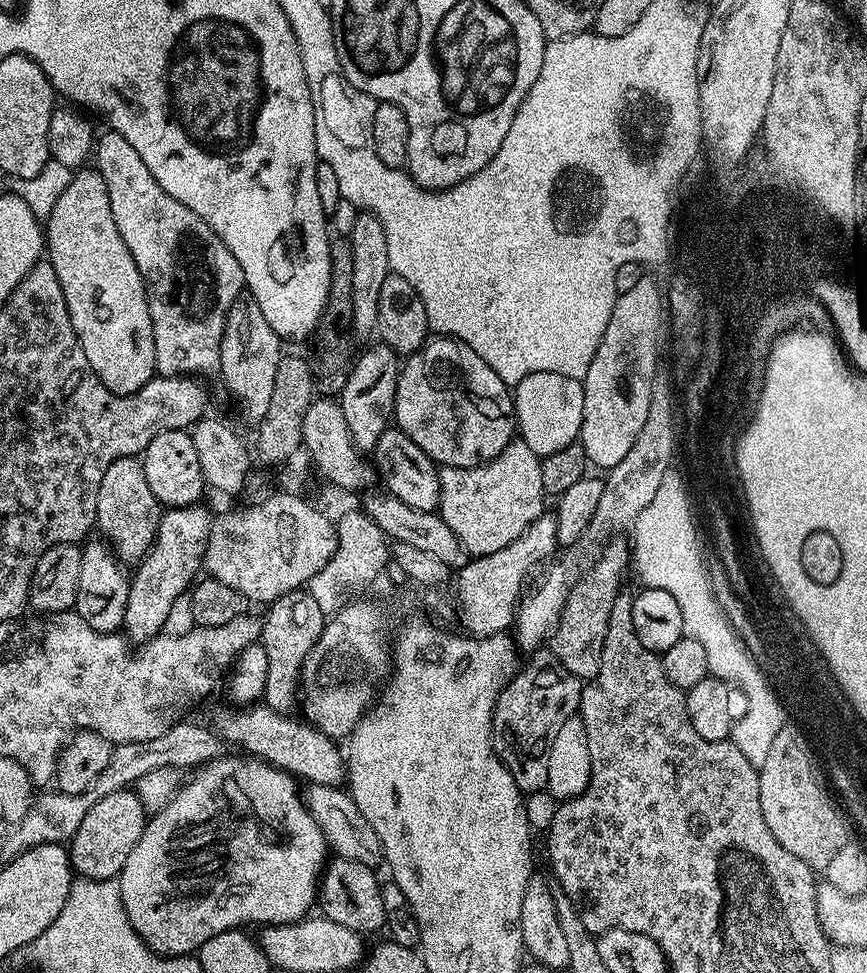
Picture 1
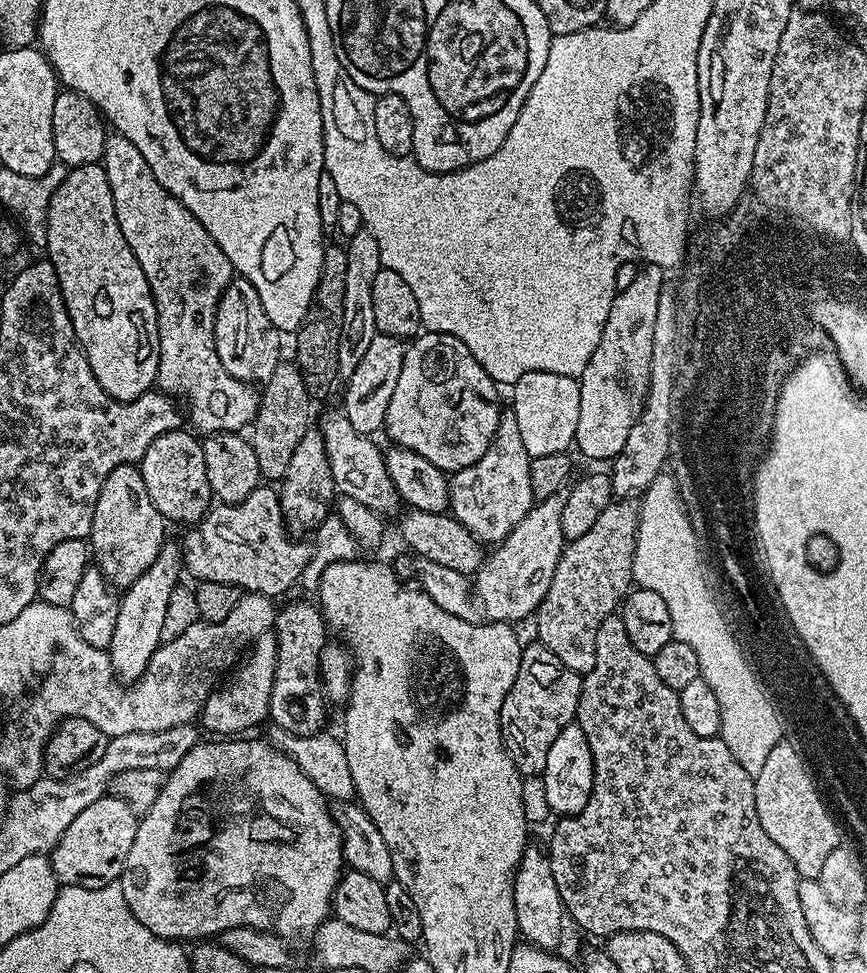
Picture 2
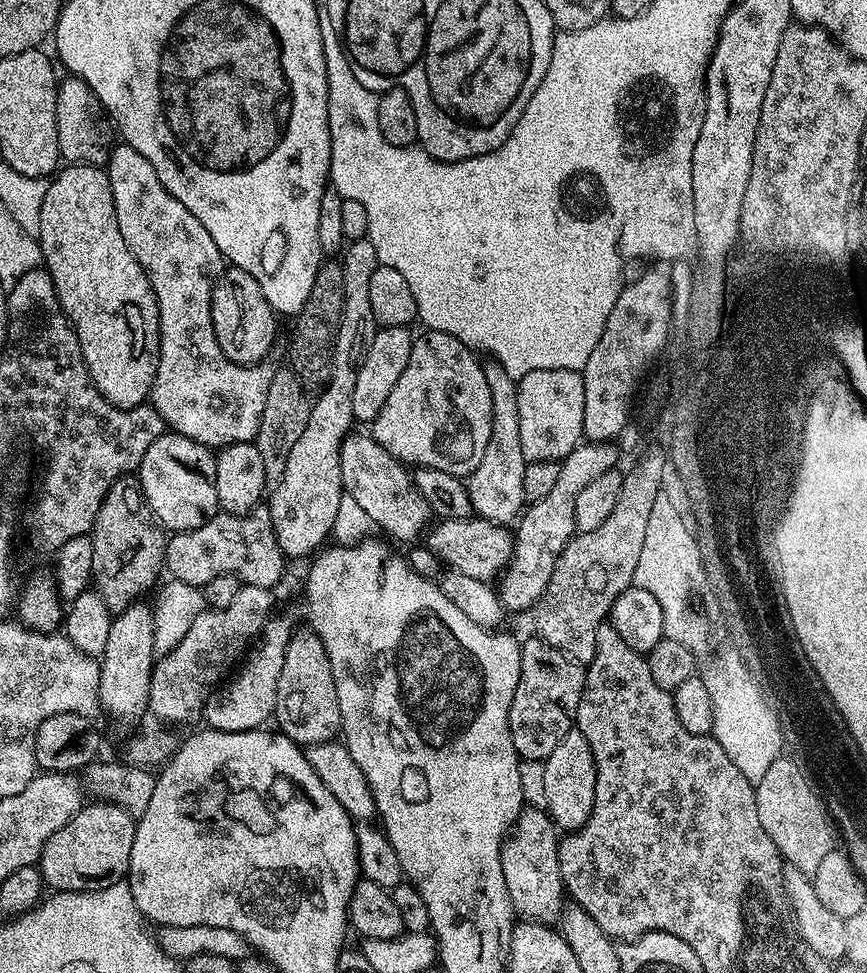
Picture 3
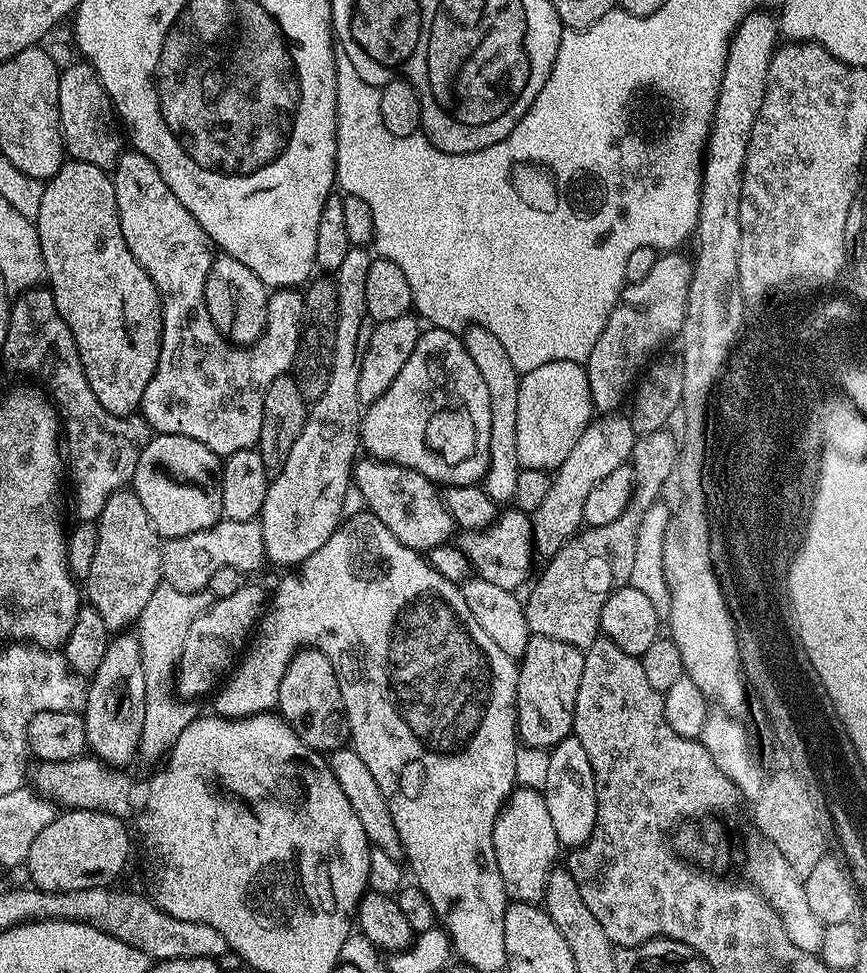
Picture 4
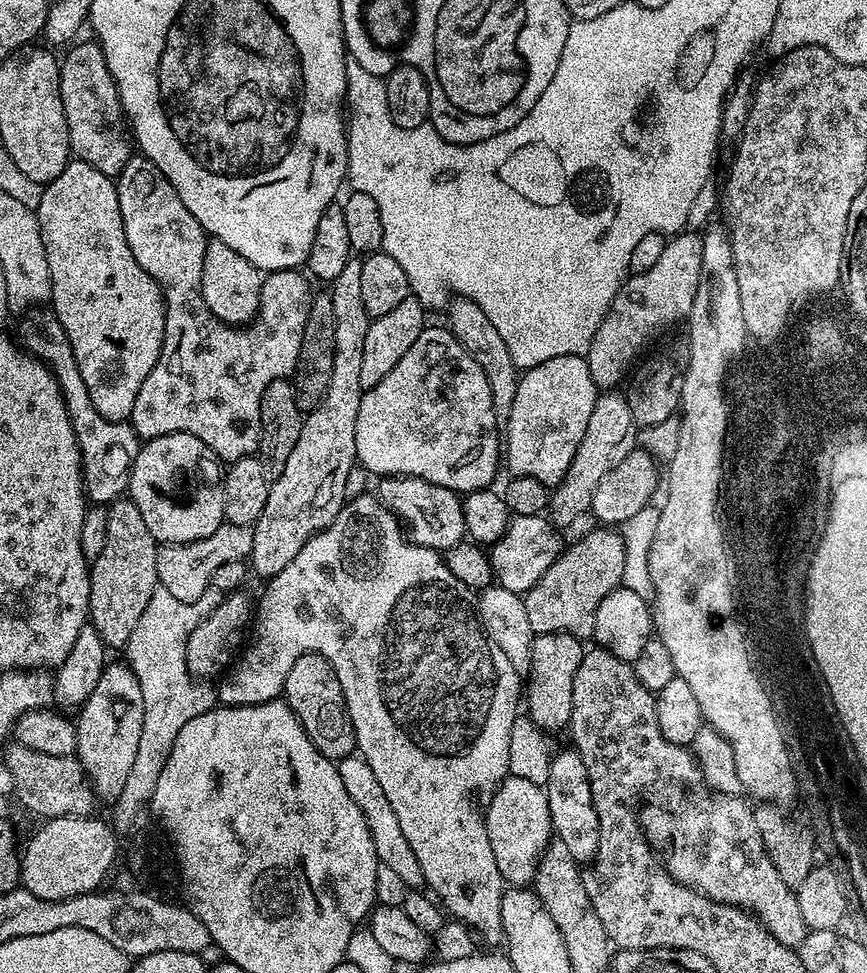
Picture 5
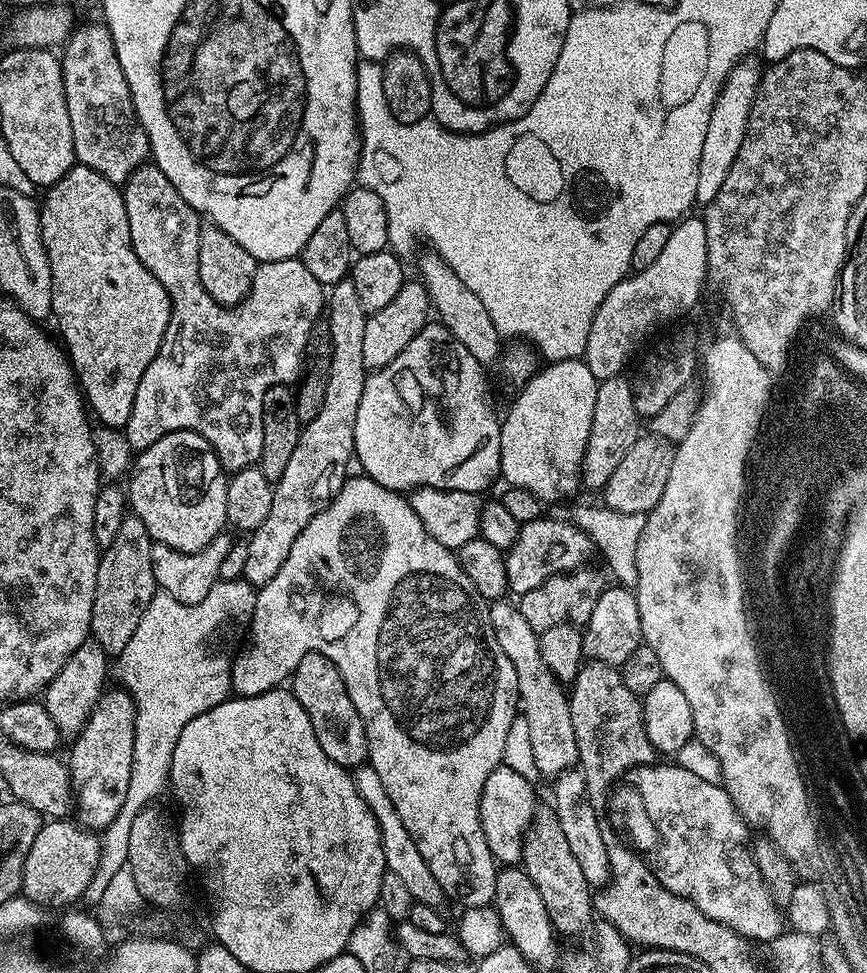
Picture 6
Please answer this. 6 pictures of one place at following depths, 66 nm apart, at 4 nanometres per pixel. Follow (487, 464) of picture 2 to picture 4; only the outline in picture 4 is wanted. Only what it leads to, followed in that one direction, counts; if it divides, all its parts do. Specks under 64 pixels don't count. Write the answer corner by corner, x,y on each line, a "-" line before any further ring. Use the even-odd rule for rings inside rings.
473,324
462,332
464,349
474,358
482,382
486,382
486,391
490,393
490,458
484,472
482,487
490,499
497,502
511,501
514,485
518,482
521,466
518,462
518,386
521,373
506,355
502,342
494,338
480,324

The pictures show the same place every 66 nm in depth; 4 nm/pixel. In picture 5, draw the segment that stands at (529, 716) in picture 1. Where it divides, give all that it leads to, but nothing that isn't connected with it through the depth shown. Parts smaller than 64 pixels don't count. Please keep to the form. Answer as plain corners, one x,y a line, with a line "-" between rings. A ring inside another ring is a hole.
544,632
533,637
530,684
526,686
526,712
537,727
545,732
564,729
571,723
574,675
586,651
583,641
565,632

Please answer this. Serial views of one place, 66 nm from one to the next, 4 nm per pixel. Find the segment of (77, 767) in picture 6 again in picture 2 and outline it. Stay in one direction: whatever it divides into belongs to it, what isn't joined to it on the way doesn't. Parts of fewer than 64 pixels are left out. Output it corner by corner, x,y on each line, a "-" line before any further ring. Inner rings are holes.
165,542
158,558
154,558
154,566
138,578
128,588
123,589
119,597
118,622
114,622
114,638
110,638
107,654
112,663
112,672
121,684
132,684
144,670
150,658
160,649
162,643
162,626
166,622
166,606
170,602
170,594
181,583
182,548
179,543

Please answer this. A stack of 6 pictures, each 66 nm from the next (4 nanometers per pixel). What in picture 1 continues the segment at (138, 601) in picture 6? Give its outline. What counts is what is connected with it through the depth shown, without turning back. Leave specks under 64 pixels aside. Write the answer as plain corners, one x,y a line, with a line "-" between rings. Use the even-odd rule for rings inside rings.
123,456
110,462
110,470
102,474
102,486
98,486
95,527
100,528
109,548
121,562
139,562
152,549
156,541
156,531
160,525
162,505
154,498
150,482
146,482
146,470
135,456

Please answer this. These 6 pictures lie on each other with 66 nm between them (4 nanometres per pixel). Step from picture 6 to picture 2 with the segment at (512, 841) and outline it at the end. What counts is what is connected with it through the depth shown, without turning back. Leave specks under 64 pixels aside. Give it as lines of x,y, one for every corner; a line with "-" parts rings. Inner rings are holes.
543,847
525,848
520,865
512,878
514,886
514,914
519,935
535,948
545,950
559,949
560,935
566,924
566,909
562,898
558,894
558,885
555,884
550,870
548,853

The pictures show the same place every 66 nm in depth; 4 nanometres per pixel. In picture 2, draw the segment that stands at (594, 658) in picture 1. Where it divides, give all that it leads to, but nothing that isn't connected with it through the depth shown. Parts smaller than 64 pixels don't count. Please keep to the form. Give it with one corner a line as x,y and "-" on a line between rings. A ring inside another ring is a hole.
620,498
609,504
608,509
602,514
598,514
598,522
594,522
594,526
590,526
590,530
586,530
586,534
582,534
582,538
567,541
564,545
564,552
560,556
558,562
558,570
554,570
554,582
550,582
550,590
546,590
546,598
540,603
539,608
534,613
534,621
536,620
536,632
539,643
543,644
554,654
558,656
563,665
568,666
570,670
574,670
581,674
587,674
590,670
594,670
594,638
598,638
598,626
602,626
602,622
606,617
613,615
621,607
622,601
628,595
633,587
632,567
634,566
634,546
636,545
636,535
638,534
638,522
640,521
640,513
638,504
632,498

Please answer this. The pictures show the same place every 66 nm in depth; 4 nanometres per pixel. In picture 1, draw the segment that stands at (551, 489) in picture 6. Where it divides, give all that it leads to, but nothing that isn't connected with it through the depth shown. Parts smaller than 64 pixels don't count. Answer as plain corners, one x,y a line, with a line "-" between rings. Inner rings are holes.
564,370
553,372
531,372
522,382
514,385
514,411
519,439
534,450
541,458
554,454
566,446
577,443
582,426
582,406
584,405
584,385
579,379
567,376

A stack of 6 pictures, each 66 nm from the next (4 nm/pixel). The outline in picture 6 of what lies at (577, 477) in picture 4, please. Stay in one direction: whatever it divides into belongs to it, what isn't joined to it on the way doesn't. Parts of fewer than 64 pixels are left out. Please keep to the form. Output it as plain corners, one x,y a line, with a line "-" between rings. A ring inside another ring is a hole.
623,375
598,383
598,398
594,398
594,422
590,422
590,438
586,442
586,454
582,458
580,478
583,487
603,490
618,462
626,458
626,450
634,446
642,432
642,420
634,410
634,394
631,379

